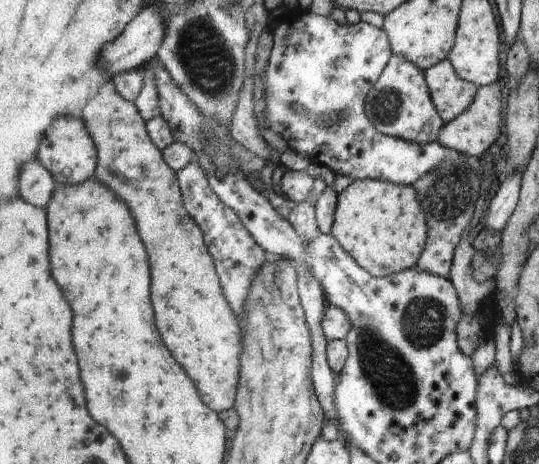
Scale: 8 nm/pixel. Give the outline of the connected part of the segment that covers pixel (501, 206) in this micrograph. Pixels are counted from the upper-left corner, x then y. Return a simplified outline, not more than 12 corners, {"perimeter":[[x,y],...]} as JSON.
{"perimeter":[[513,169],[490,200],[485,229],[502,231],[518,203],[522,171]]}

